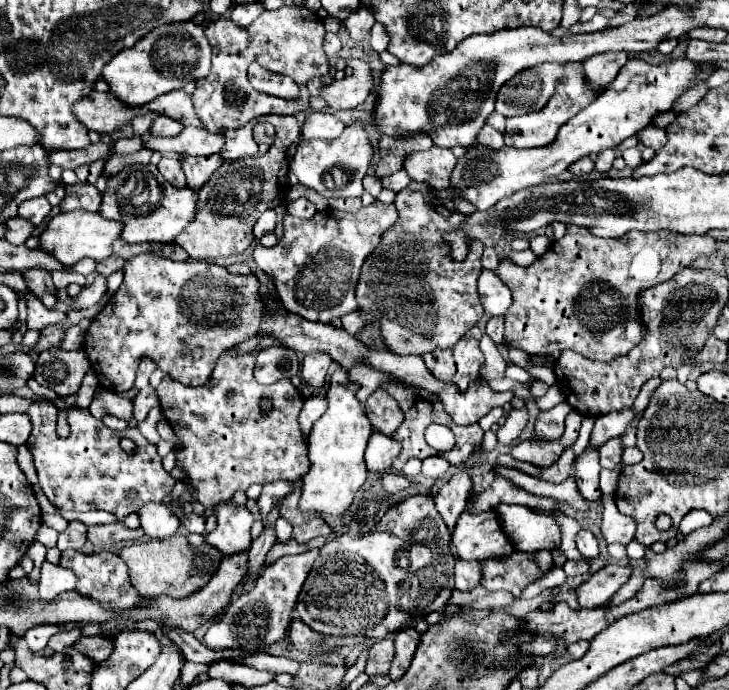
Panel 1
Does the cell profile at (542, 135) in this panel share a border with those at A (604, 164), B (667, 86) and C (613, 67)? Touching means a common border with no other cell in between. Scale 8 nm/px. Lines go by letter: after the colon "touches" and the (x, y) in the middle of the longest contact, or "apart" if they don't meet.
A: apart
B: touches (558, 130)
C: touches (587, 79)

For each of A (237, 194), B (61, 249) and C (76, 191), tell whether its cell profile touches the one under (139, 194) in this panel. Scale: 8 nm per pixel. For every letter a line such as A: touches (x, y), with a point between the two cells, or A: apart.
A: touches (194, 218)
B: touches (114, 219)
C: touches (101, 202)

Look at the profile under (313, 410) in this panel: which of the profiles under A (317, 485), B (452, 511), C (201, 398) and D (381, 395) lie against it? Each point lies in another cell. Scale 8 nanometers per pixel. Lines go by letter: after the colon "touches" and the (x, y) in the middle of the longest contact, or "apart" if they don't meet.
A: touches (320, 416)
B: apart
C: touches (298, 420)
D: apart

